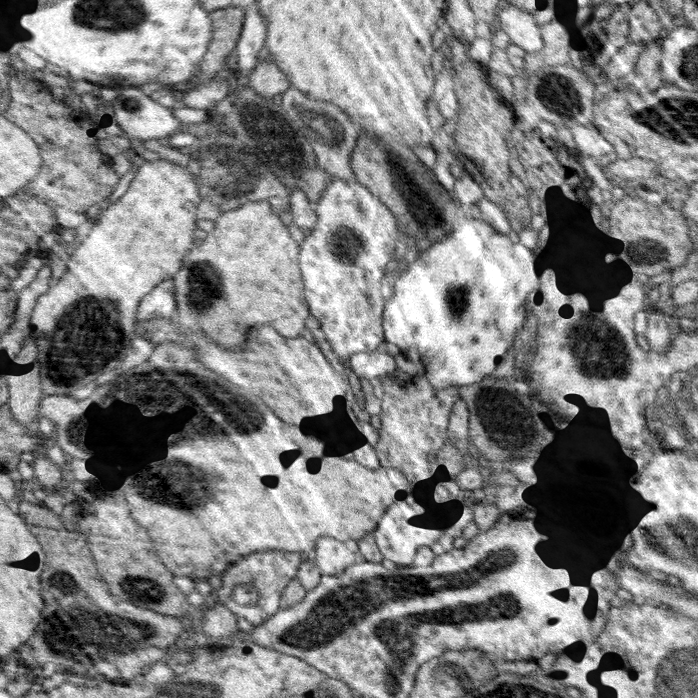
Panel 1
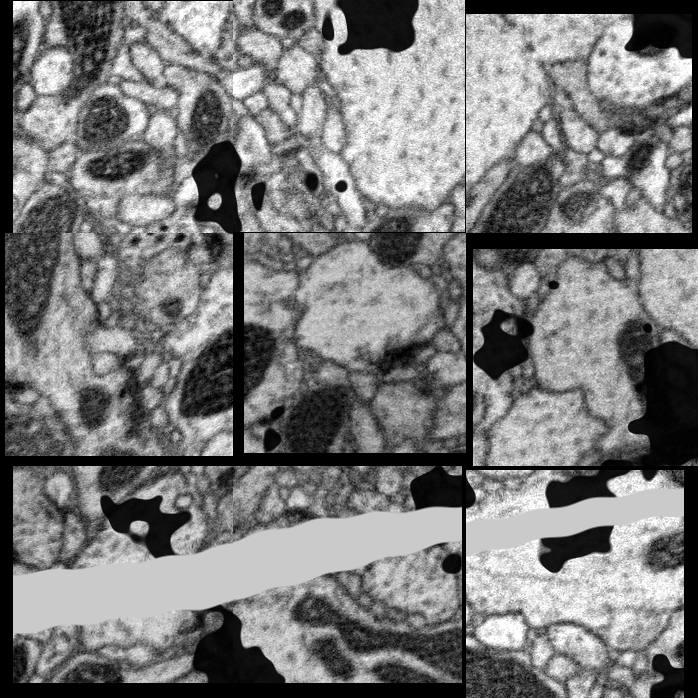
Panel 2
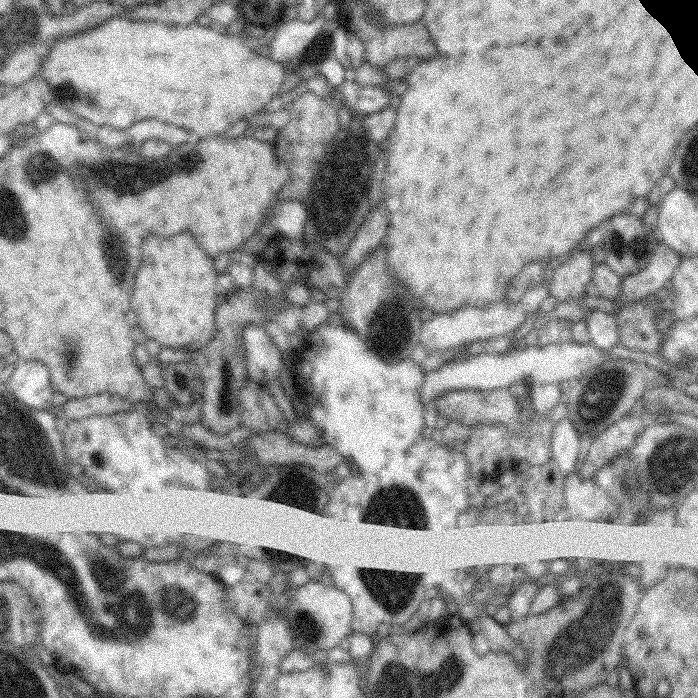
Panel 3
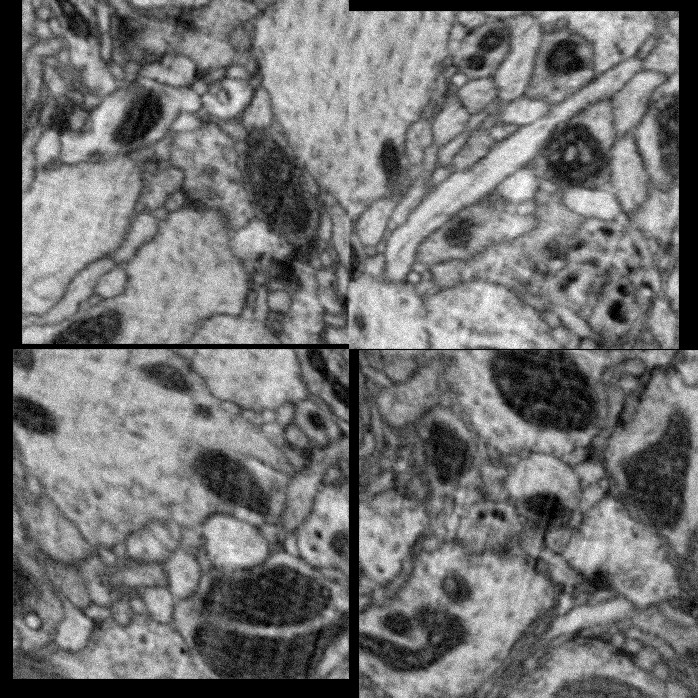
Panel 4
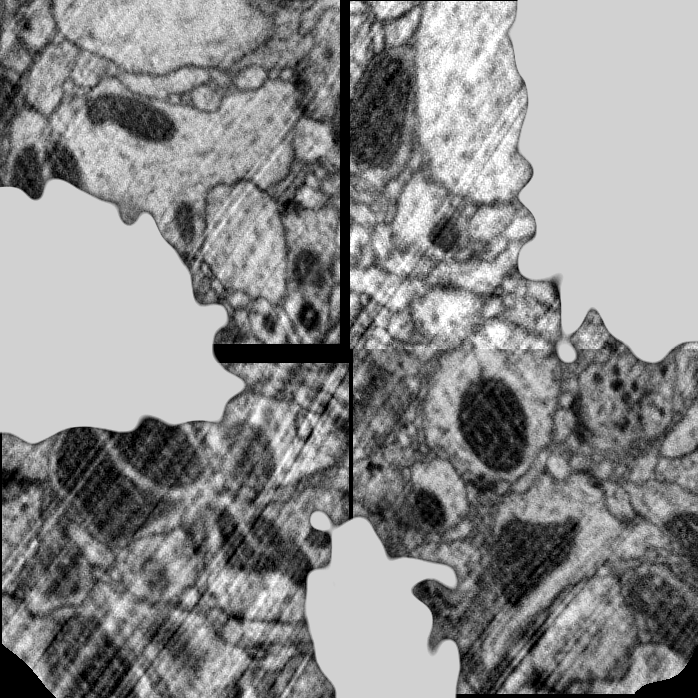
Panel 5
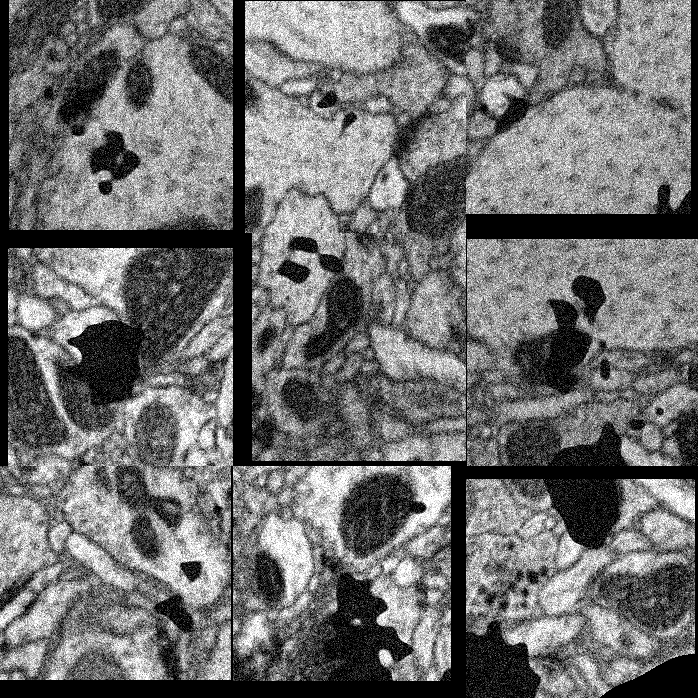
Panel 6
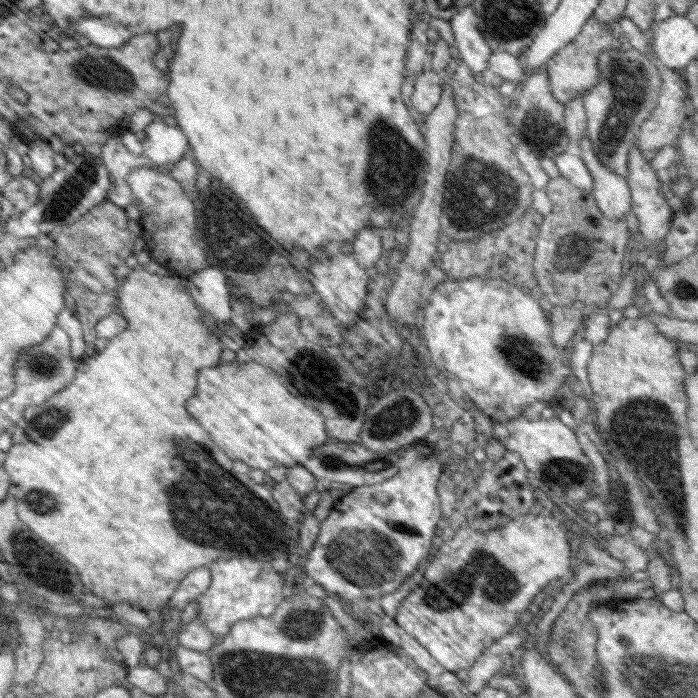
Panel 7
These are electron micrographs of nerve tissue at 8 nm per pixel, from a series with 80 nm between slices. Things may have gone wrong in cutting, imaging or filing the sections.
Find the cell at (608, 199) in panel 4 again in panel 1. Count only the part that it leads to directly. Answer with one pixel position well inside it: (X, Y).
(590, 143)

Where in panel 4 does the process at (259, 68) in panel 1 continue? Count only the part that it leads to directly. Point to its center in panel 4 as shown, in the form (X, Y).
(259, 115)

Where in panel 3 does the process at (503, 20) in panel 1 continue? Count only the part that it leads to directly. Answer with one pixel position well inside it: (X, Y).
(602, 327)

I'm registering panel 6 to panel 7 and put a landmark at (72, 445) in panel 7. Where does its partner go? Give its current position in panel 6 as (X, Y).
(203, 98)

